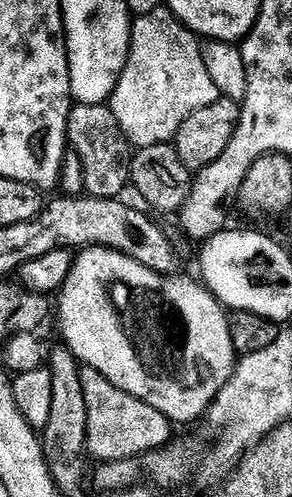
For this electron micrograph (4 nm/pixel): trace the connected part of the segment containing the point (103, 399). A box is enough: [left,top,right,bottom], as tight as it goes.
[80,368,173,462]

